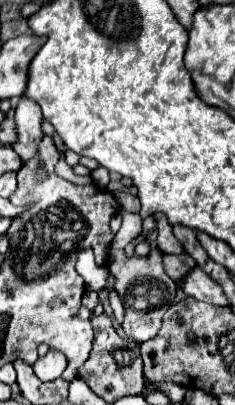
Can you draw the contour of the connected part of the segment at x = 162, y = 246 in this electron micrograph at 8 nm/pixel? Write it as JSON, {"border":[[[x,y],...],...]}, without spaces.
{"border":[[[155,212],[153,218],[157,224],[157,246],[159,246],[159,250],[167,252],[167,254],[181,254],[183,248],[181,248],[179,240],[173,236],[171,224],[165,220],[165,216],[161,216],[161,212]]]}

